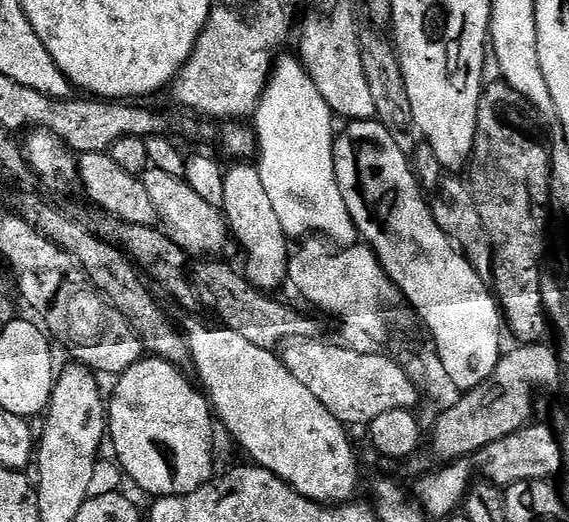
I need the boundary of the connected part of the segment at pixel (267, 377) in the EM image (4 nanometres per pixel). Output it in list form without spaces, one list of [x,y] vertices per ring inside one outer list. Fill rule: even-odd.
[[[189,318],[183,327],[185,344],[189,347],[189,359],[192,371],[197,371],[196,379],[201,379],[200,387],[207,397],[216,419],[241,443],[248,459],[258,468],[265,468],[275,474],[283,482],[287,482],[299,494],[311,498],[320,504],[335,505],[346,503],[358,495],[357,492],[357,458],[353,454],[353,446],[349,442],[346,425],[340,424],[323,406],[323,402],[315,399],[300,382],[283,366],[280,355],[276,351],[255,346],[255,342],[247,342],[235,330],[224,326],[212,328],[201,320]]]

